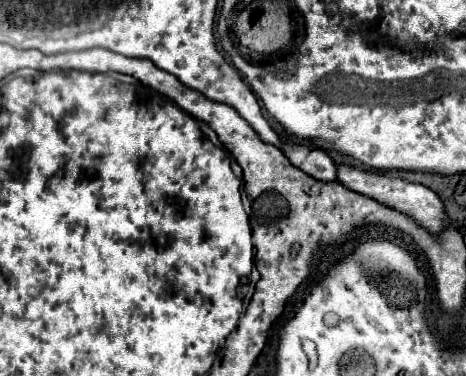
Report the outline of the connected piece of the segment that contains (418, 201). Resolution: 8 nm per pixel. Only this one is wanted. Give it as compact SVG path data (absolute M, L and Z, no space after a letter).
M340 164L338 166L338 180L354 190L354 192L360 192L364 196L370 196L398 212L404 212L408 214L410 218L414 218L420 226L432 230L434 234L438 234L440 230L446 228L448 224L448 216L444 212L444 206L440 202L440 198L426 186L422 184L416 184L416 182L408 182L408 180L402 180L402 178L390 178L386 174L374 174L374 172L366 172L366 170L360 170L360 168L352 168L352 166L346 166L346 164Z

